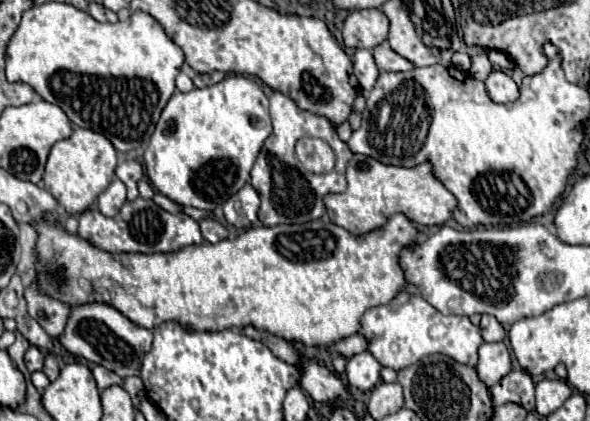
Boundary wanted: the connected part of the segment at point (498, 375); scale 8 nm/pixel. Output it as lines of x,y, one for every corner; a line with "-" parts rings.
502,341
500,343
482,343
478,355
480,357
478,357
476,371
488,387
496,385
502,377
506,377
506,373
512,371
510,351

